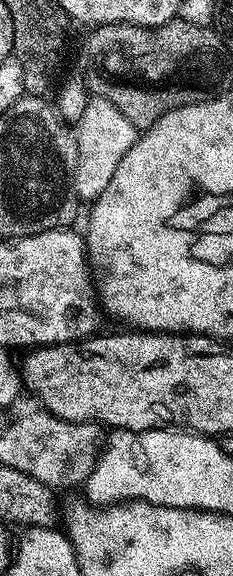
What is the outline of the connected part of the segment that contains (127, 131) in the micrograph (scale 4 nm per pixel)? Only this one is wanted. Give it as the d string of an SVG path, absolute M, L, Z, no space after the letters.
M92 98L80 120L74 124L74 135L77 138L78 164L73 185L81 201L91 202L106 190L106 182L110 182L114 170L118 170L118 162L122 162L122 158L126 158L126 150L134 146L138 130L130 118L118 110L118 106L103 98Z

